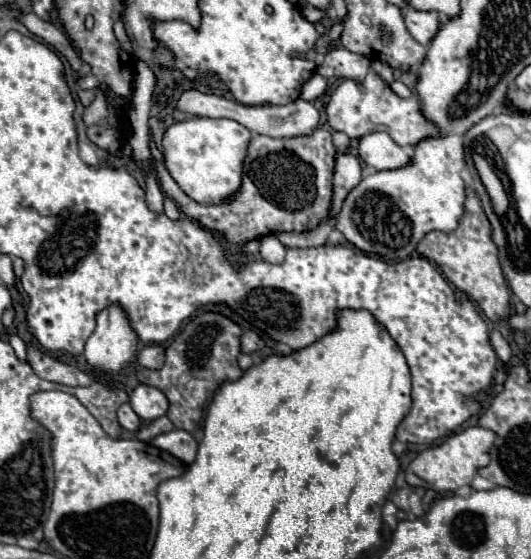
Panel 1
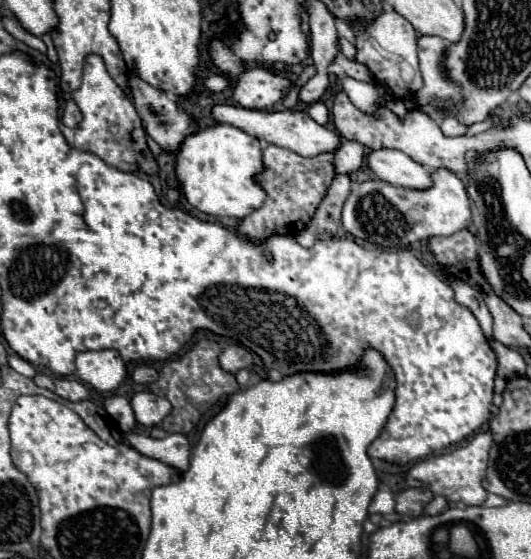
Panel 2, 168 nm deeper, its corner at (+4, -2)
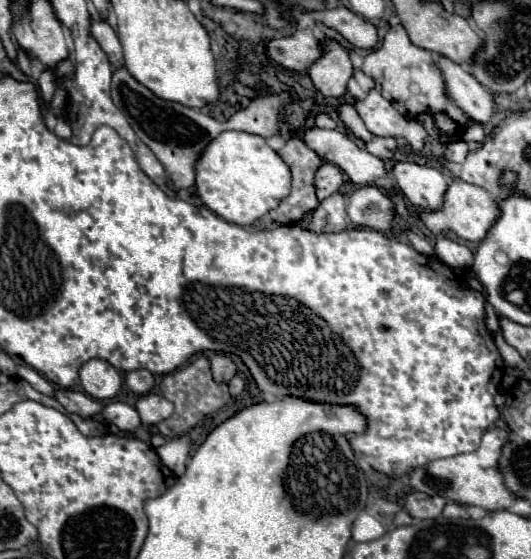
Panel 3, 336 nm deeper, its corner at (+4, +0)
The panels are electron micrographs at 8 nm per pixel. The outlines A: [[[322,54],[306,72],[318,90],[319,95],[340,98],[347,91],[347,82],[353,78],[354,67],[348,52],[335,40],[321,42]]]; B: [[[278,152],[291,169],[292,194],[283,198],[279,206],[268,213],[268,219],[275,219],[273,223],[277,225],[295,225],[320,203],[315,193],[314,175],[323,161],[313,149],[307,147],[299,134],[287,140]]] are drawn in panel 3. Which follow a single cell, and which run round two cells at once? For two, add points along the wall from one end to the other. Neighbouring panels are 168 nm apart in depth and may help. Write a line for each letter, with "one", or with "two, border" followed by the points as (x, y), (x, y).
A: one
B: one

